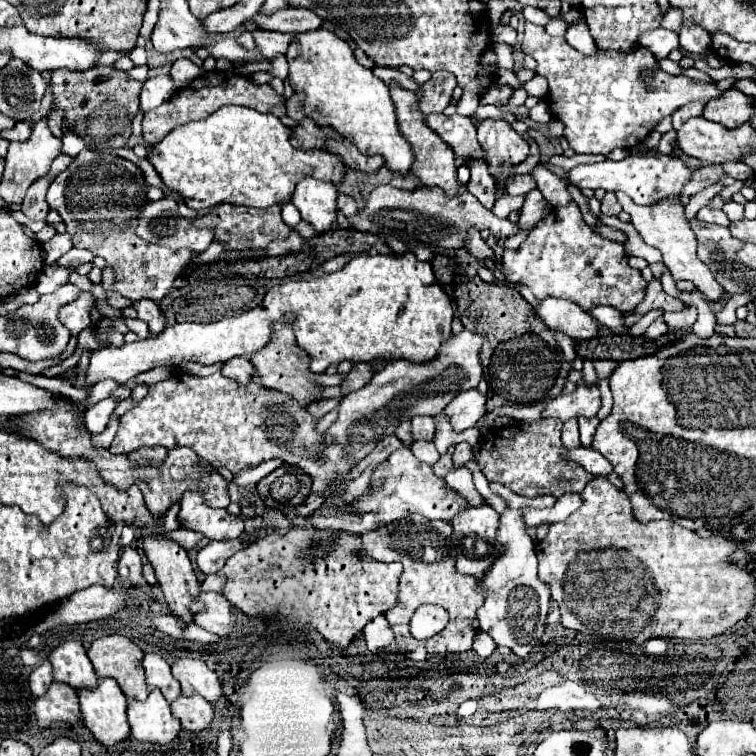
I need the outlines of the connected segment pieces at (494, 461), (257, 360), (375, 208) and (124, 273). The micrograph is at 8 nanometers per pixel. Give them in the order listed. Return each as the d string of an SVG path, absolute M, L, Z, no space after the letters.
M538 419L538 421L512 421L504 429L490 429L486 435L480 437L478 445L472 447L474 461L480 465L482 473L490 481L498 481L524 497L538 497L538 495L554 495L560 497L564 493L580 493L584 485L594 477L586 473L580 465L562 459L562 443L560 443L562 421L554 419Z
M282 327L280 331L274 331L270 341L264 345L264 349L256 351L250 357L250 363L254 365L258 379L268 389L278 389L282 393L288 393L296 401L302 401L302 405L308 405L312 401L314 391L320 389L320 385L314 385L314 381L310 381L310 371L306 365L306 353L302 353L302 349L296 349L294 333L290 327Z
M390 185L374 187L366 199L366 207L358 211L354 217L346 219L358 231L368 231L384 237L392 235L408 245L424 243L444 249L464 247L464 239L470 227L476 227L480 231L490 229L498 237L500 245L504 245L504 241L518 231L516 223L510 223L508 219L498 219L472 193L462 191L456 197L448 197L440 187L418 187L414 191L394 189Z
M82 151L74 157L64 173L60 173L48 187L46 201L50 209L56 209L66 225L66 231L72 235L74 247L88 249L94 255L106 259L108 265L116 271L116 291L122 297L132 301L152 299L160 301L168 287L190 263L190 249L168 251L166 247L146 243L136 235L134 211L140 211L134 205L146 205L146 181L142 171L112 153Z

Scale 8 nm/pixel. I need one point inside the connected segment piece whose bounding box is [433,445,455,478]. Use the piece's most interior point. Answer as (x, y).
(442, 467)

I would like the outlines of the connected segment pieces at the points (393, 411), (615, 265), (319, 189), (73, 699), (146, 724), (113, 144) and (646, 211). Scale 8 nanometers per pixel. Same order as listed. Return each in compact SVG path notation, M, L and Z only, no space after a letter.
M462 331L458 335L450 335L438 351L438 357L426 363L412 363L404 359L396 359L386 363L380 371L374 373L372 381L348 393L340 403L340 415L336 423L326 431L326 437L334 437L354 453L354 457L366 457L374 445L396 431L402 421L408 421L416 415L438 415L460 391L478 387L482 379L480 365L480 349L486 341L484 335Z
M574 201L566 207L550 209L516 251L504 249L502 273L512 283L528 285L536 299L562 297L582 309L612 305L618 311L630 311L642 301L646 291L646 281L640 271L632 269L626 261L624 245L600 237L586 225Z
M306 175L298 181L292 193L292 203L304 221L312 223L316 231L324 233L336 221L336 197L338 191L330 181L318 181L316 177Z
M52 681L50 689L34 701L34 713L42 727L50 727L54 721L80 721L76 689L62 685L62 681Z
M154 687L144 701L128 699L128 723L130 733L138 741L160 745L170 743L180 731L180 721L170 713L170 705L158 687Z
M96 67L86 73L68 69L50 71L52 105L64 111L62 131L72 129L92 149L118 149L124 147L132 135L132 119L138 113L142 81L132 79L126 71L114 67Z
M616 193L618 203L622 205L622 209L626 213L630 213L632 217L632 225L636 227L636 231L640 233L640 237L648 243L654 245L656 249L660 249L662 253L662 261L664 265L670 269L674 279L688 279L692 281L704 295L708 301L716 301L720 299L720 295L724 293L724 289L718 285L718 281L714 279L712 271L696 257L696 241L694 241L694 233L688 227L688 221L684 217L684 205L680 205L678 197L666 197L660 199L652 205L636 205L628 195L624 193Z

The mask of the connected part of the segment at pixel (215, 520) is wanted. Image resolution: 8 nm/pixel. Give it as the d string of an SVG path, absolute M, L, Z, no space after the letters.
M186 489L182 493L178 521L184 529L198 531L210 541L234 539L244 531L242 517L230 515L228 509L212 509L204 495L194 489Z

